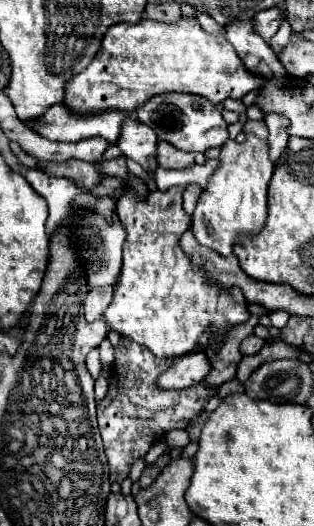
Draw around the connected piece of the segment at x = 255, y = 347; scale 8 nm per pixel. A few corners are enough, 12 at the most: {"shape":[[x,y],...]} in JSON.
{"shape":[[250,336],[242,342],[242,354],[256,354],[266,340]]}

